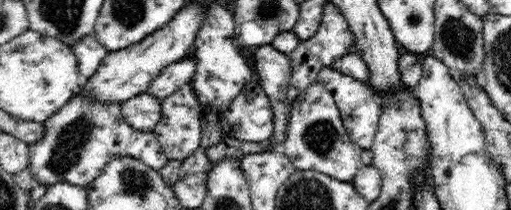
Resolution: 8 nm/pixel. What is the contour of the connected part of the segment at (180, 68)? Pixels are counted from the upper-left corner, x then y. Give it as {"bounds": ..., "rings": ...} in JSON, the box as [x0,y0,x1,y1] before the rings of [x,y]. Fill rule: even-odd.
{"bounds":[147,56,196,101],"rings":[[[188,56],[186,59],[177,61],[163,69],[151,83],[147,92],[162,101],[191,81],[195,71],[196,63],[192,56]]]}

